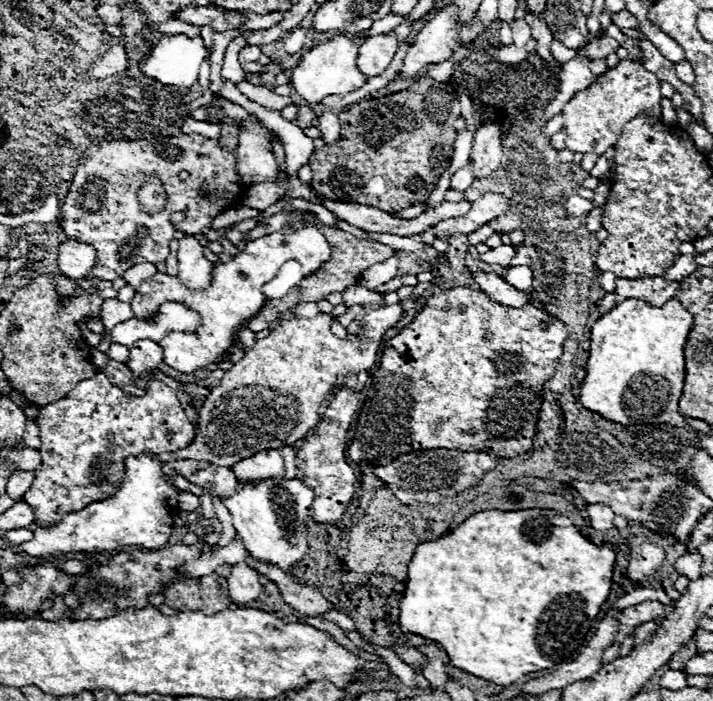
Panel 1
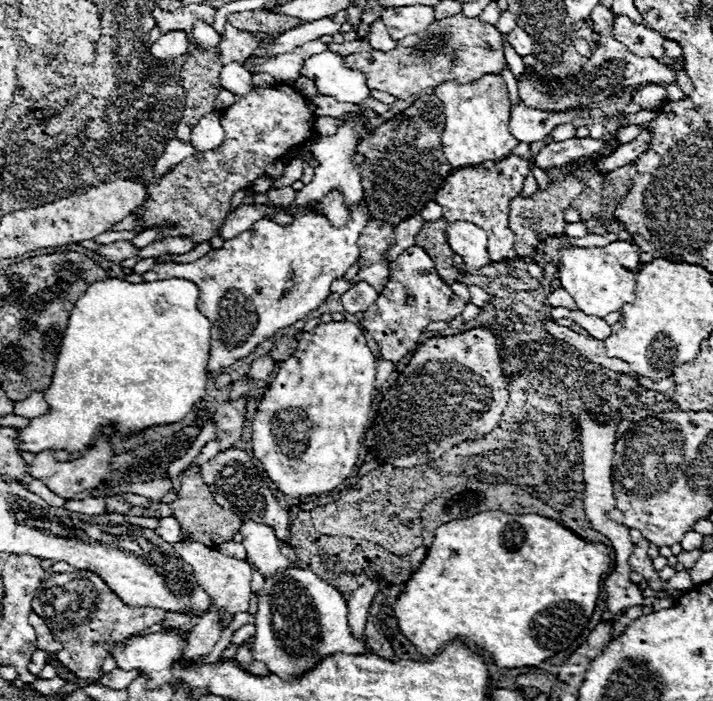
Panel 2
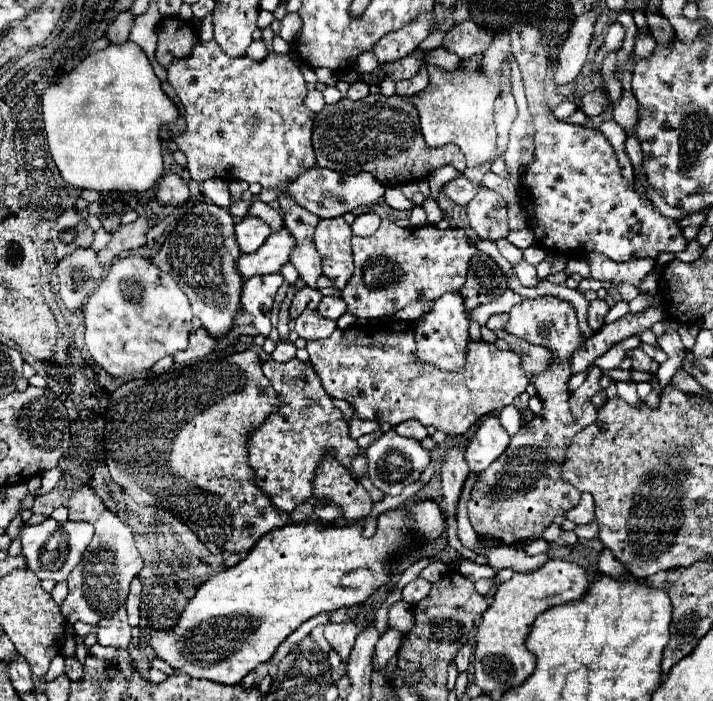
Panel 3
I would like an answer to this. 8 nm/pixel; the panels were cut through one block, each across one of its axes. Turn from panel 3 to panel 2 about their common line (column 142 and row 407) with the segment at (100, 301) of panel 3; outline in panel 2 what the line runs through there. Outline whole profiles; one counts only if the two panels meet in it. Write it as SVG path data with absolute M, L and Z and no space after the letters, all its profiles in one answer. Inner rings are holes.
M344 320L318 324L312 332L302 334L294 354L284 360L272 386L262 396L252 422L254 456L262 464L266 476L276 484L276 490L280 494L288 498L304 498L312 494L330 492L352 474L358 462L362 434L370 426L374 378L376 358L370 352L362 330L354 322Z

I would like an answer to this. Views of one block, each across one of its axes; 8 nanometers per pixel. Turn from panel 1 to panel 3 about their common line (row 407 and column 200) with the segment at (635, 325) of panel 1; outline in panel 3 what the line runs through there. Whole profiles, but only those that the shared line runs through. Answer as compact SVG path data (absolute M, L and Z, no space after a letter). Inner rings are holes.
M420 502L406 510L382 514L378 518L378 532L372 538L362 536L362 524L300 522L274 528L256 542L244 560L200 584L170 630L152 628L148 632L148 644L156 656L168 662L176 672L222 684L238 684L250 670L270 660L278 644L286 640L302 622L322 612L362 604L378 586L390 580L388 574L392 568L388 566L388 560L392 556L400 554L402 548L412 546L414 538L422 538L426 542L436 540L442 530L444 516L436 502Z

